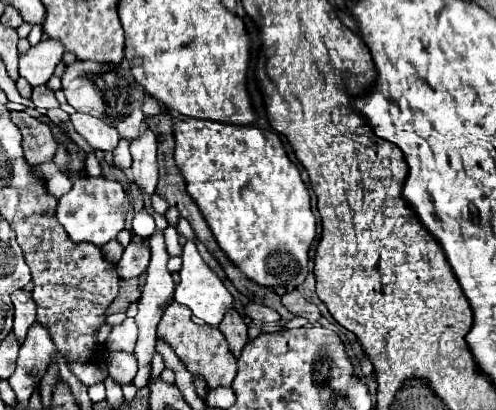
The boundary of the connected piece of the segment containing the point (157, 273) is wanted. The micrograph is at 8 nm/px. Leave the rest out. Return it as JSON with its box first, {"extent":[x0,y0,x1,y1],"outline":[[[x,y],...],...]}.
{"extent":[133,231,175,389],"outline":[[[155,231],[151,237],[149,237],[149,249],[151,249],[151,263],[145,271],[145,287],[143,287],[143,295],[139,299],[139,305],[137,305],[137,315],[135,315],[135,321],[137,321],[137,327],[139,327],[139,339],[137,339],[137,345],[135,345],[135,351],[133,355],[137,357],[139,361],[139,371],[133,379],[133,385],[137,389],[145,387],[147,381],[149,381],[149,375],[151,375],[151,361],[153,361],[153,355],[157,353],[155,351],[155,343],[157,343],[157,323],[161,321],[161,315],[163,315],[163,309],[167,303],[173,301],[173,293],[175,293],[175,283],[173,283],[173,275],[171,271],[167,269],[167,261],[169,261],[169,253],[165,249],[165,239],[163,239],[163,231]]]}

